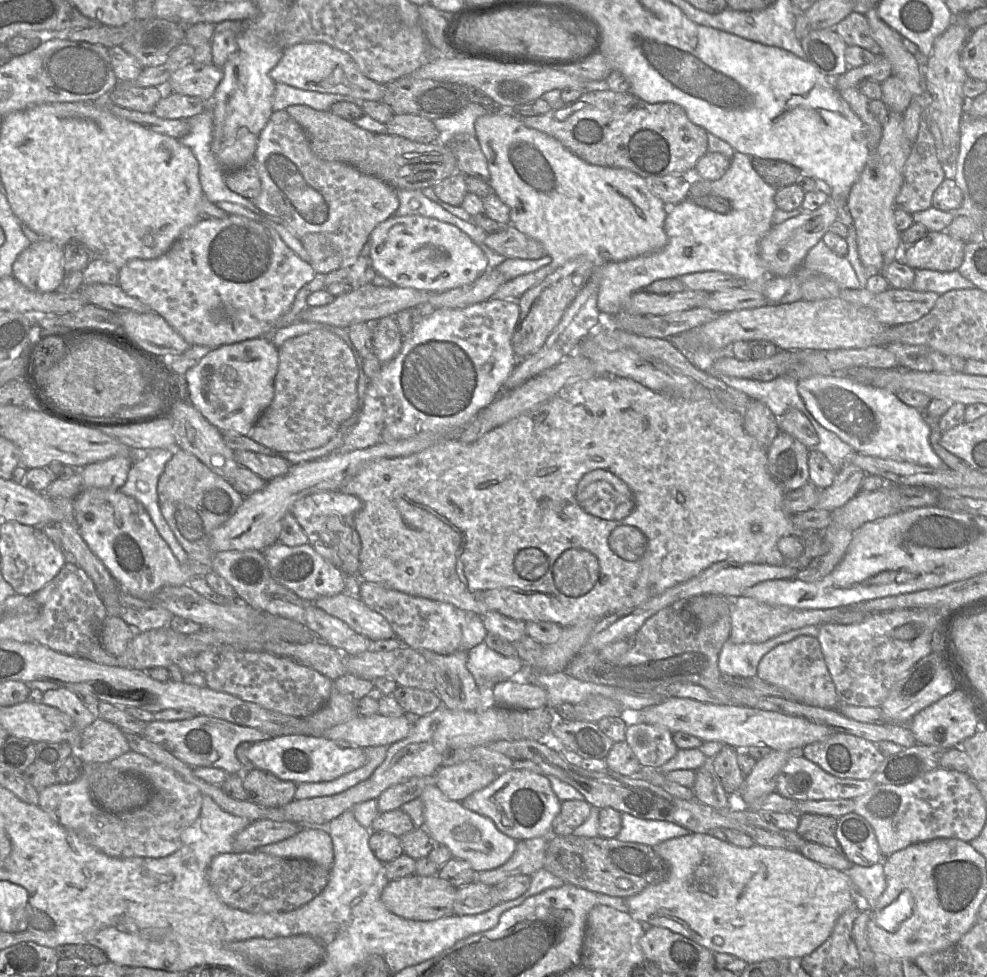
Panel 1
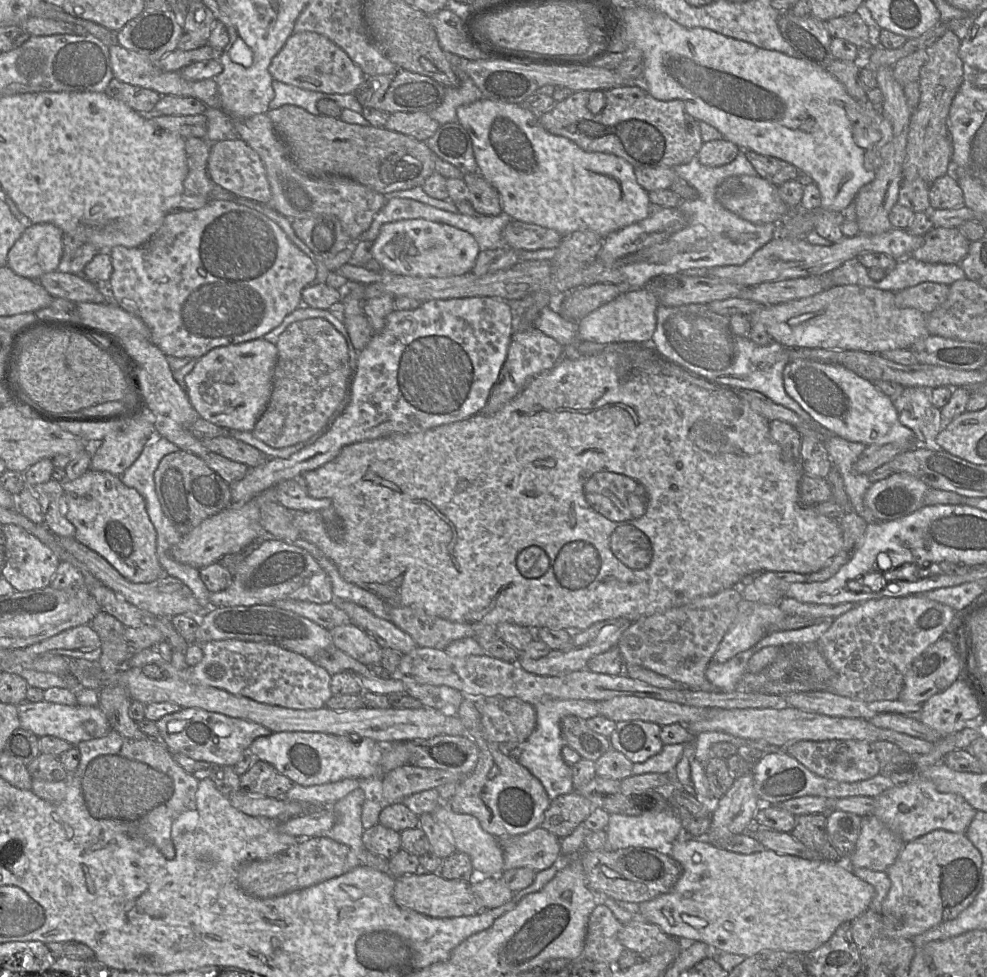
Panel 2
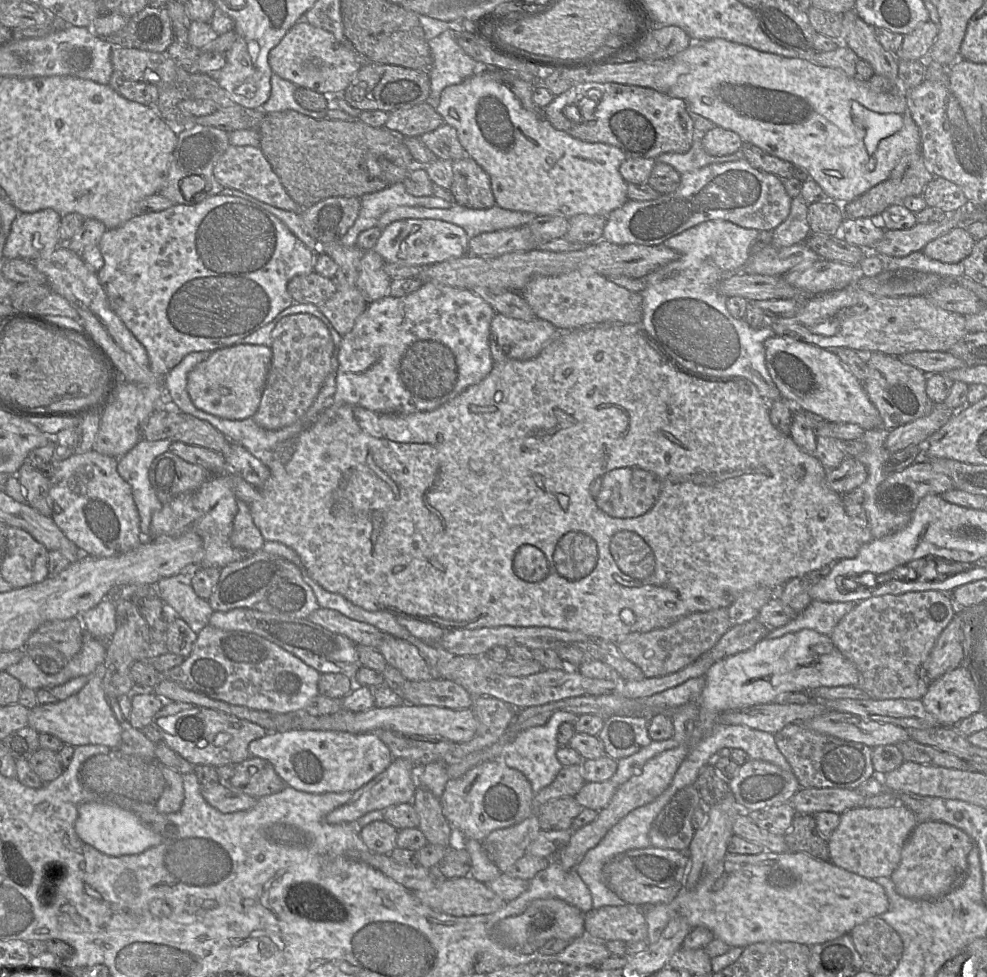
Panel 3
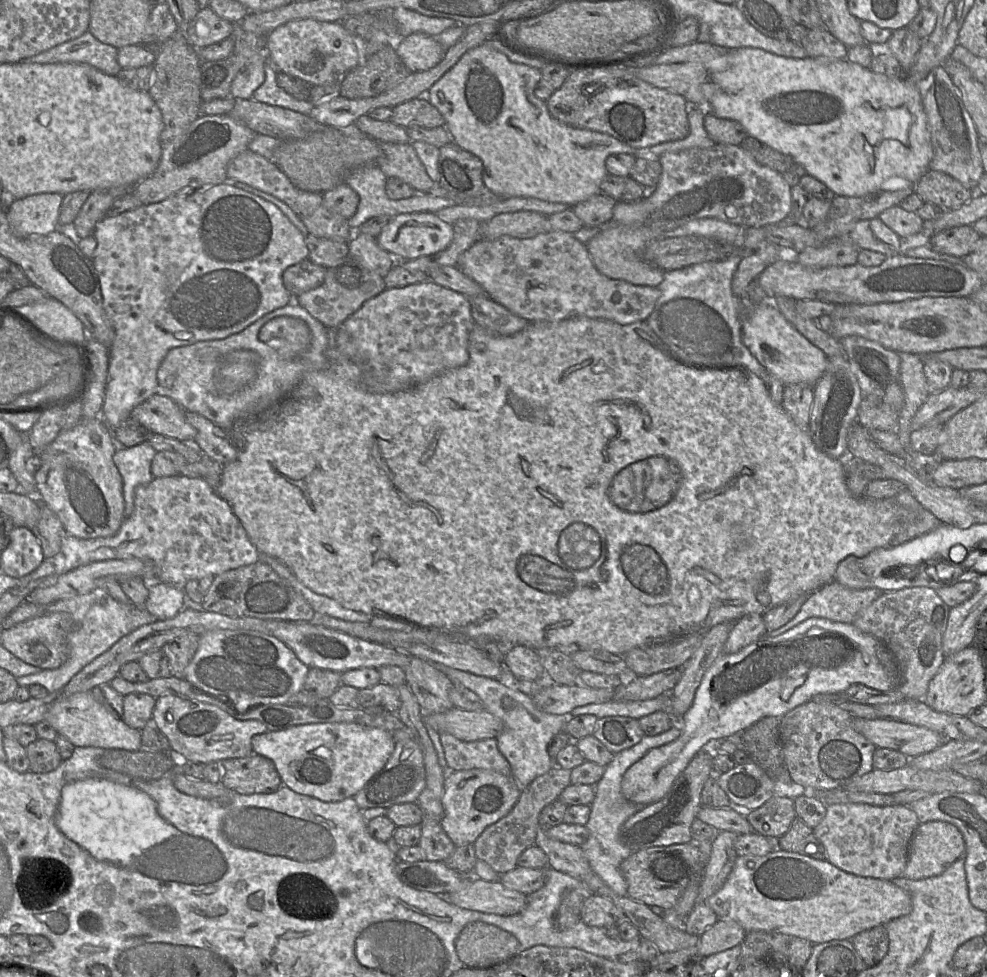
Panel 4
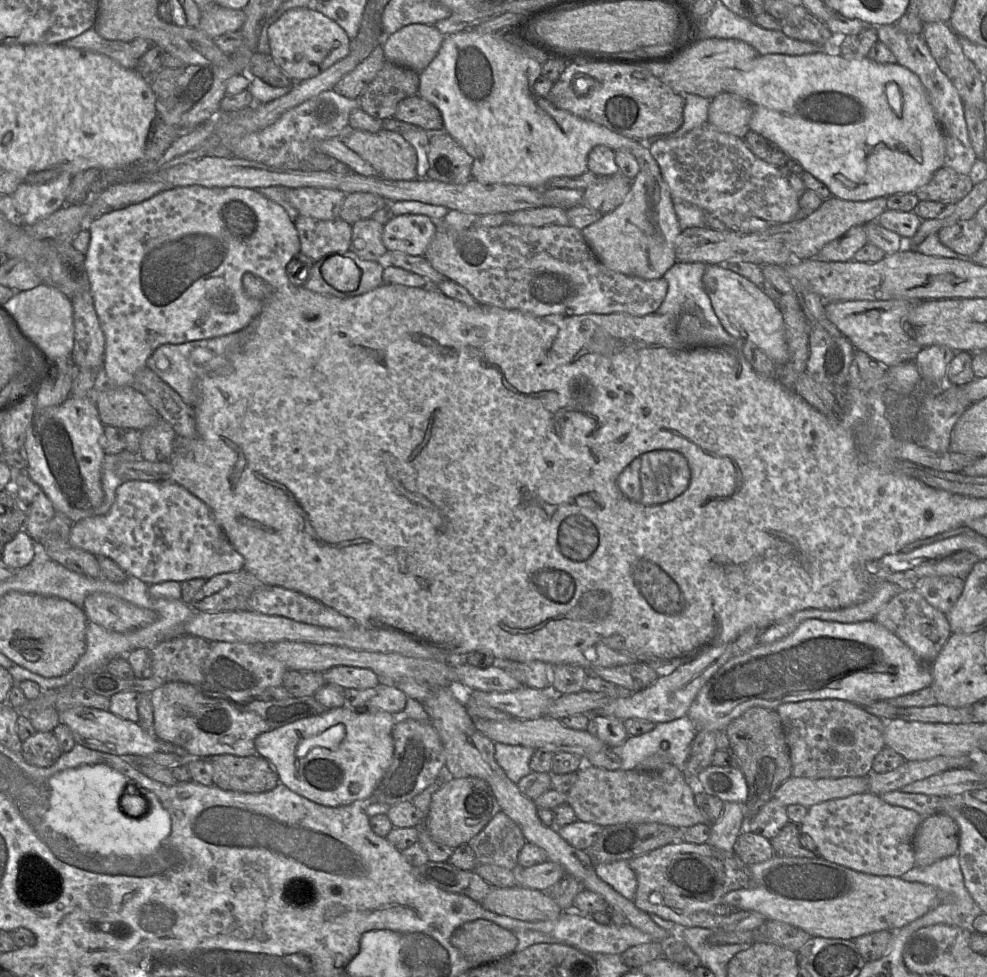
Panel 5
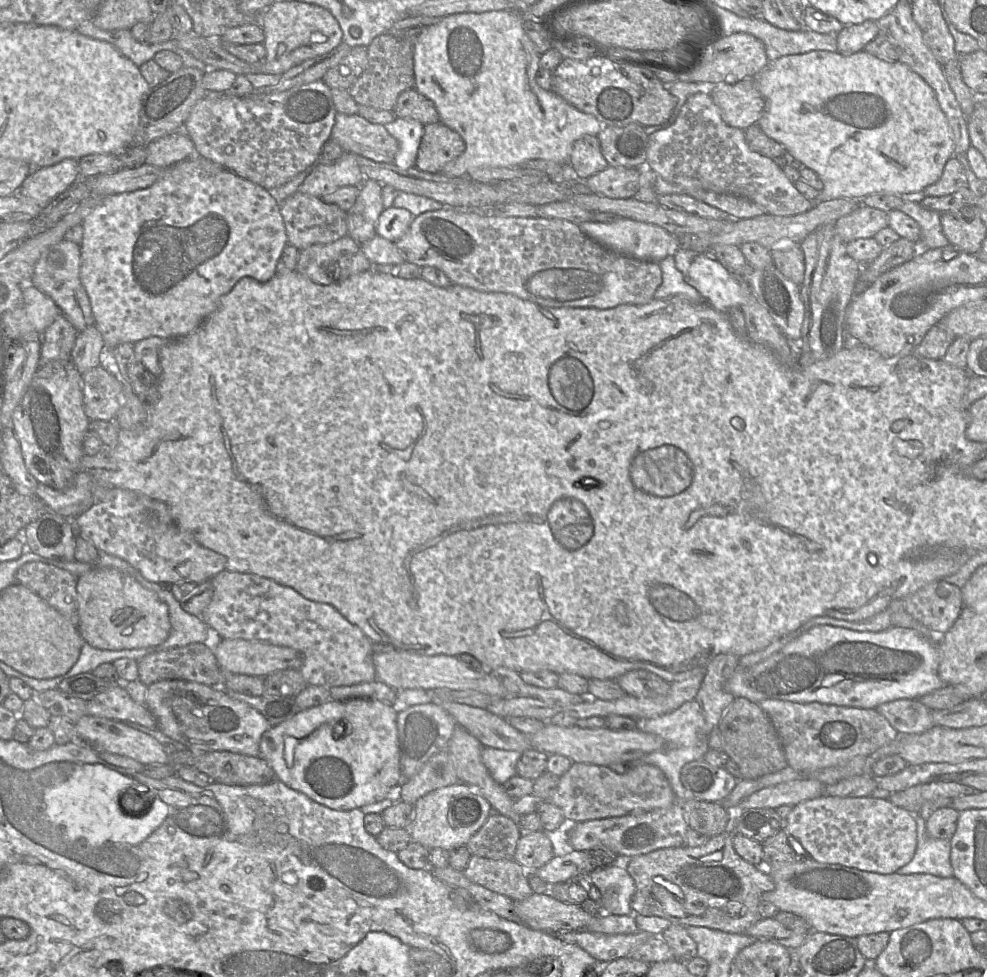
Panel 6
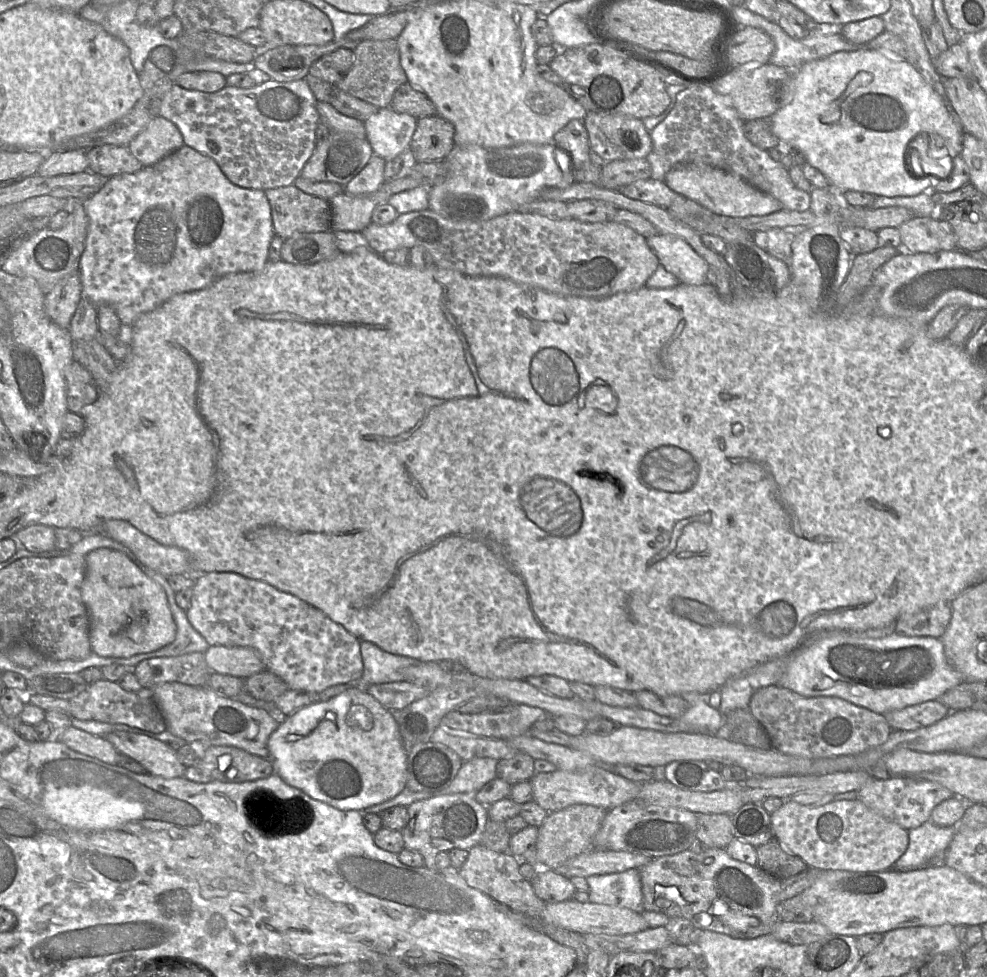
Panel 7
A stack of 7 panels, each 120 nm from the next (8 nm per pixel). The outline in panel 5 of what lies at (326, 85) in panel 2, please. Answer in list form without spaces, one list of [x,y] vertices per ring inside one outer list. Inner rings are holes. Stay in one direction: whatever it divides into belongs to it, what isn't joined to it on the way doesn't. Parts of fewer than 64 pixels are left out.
[[[292,8],[284,12],[267,29],[270,55],[285,74],[295,82],[321,74],[350,52],[351,39],[334,20],[309,8]]]

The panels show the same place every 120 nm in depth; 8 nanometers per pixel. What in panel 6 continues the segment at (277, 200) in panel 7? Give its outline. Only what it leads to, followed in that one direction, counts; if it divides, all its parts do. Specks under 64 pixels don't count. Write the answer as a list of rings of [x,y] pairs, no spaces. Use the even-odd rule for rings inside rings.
[[[297,191],[280,204],[288,244],[299,251],[315,244],[329,244],[347,235],[347,213],[338,206]]]

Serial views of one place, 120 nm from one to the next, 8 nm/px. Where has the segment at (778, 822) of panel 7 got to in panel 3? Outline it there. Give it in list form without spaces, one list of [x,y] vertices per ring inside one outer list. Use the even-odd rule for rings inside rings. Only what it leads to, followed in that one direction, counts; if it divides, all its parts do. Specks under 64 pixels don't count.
[[[902,805],[847,810],[840,815],[839,825],[827,841],[829,861],[865,878],[890,877],[900,862],[906,840],[918,823],[914,812]]]

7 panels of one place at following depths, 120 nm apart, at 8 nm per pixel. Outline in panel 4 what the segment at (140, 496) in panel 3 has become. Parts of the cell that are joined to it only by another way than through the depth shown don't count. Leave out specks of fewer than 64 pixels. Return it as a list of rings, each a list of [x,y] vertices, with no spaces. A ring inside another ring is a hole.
[[[147,441],[134,447],[118,446],[114,453],[113,462],[123,480],[125,517],[133,512],[136,488],[154,479],[151,473],[151,462],[156,453],[157,451]]]

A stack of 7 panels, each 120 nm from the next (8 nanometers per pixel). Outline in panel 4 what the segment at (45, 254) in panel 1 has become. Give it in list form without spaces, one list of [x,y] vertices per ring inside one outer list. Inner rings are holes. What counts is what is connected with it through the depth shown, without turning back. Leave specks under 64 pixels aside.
[[[40,193],[15,199],[7,210],[11,230],[18,237],[58,230],[63,198],[61,193]]]

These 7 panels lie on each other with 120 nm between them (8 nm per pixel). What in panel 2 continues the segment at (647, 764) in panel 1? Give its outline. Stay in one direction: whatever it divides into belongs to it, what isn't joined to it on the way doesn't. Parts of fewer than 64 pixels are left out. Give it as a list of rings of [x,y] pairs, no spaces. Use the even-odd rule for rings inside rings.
[[[620,721],[616,723],[608,740],[613,749],[630,761],[642,763],[662,750],[664,743],[660,738],[661,728],[659,724],[649,721]]]

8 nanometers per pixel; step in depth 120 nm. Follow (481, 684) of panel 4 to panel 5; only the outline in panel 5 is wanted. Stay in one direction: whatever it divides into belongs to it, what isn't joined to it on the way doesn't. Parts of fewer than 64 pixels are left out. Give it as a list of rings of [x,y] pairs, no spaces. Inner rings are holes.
[[[494,743],[495,760],[507,777],[514,783],[531,772],[530,759],[535,751],[533,747]]]

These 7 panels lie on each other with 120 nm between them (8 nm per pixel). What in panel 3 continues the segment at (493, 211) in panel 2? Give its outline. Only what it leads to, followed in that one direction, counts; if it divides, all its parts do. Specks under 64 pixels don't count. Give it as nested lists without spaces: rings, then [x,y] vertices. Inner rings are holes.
[[[471,157],[450,163],[452,184],[449,191],[456,203],[473,209],[487,209],[496,204],[489,175]]]

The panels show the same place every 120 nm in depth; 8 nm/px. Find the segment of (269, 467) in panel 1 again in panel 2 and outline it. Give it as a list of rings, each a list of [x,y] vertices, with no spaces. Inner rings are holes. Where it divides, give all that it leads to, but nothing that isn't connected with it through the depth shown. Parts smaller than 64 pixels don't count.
[[[229,435],[201,441],[210,452],[245,464],[249,468],[259,466],[268,460],[268,457],[261,451]]]

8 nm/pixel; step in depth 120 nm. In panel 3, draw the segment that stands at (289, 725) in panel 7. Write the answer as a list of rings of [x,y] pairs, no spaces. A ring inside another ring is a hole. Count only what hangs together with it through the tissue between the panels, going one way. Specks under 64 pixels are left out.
[[[295,729],[268,733],[249,744],[251,756],[268,760],[287,786],[321,794],[354,792],[382,773],[392,762],[389,748],[374,733]]]

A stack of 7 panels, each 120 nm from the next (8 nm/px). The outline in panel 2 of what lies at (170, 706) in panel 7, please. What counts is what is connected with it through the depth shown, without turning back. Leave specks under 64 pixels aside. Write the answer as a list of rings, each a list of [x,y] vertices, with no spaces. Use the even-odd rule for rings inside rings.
[[[183,708],[178,712],[165,715],[158,721],[161,741],[171,753],[180,753],[197,761],[205,761],[219,766],[234,767],[258,737],[268,736],[271,732],[261,724],[232,718],[221,713],[203,709]]]

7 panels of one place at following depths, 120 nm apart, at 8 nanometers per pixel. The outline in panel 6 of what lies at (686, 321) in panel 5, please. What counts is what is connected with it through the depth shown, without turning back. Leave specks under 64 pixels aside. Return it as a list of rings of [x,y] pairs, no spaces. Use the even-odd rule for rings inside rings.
[[[667,256],[659,265],[662,271],[662,283],[655,291],[654,298],[682,296],[692,303],[703,302],[704,299],[700,293],[684,280],[682,273],[675,265],[673,256]]]

